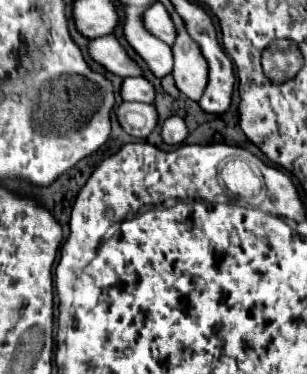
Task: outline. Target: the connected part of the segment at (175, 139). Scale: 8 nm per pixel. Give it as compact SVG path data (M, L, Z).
M173 115L163 123L163 141L169 145L177 145L183 143L189 137L189 127L185 123L185 119Z

